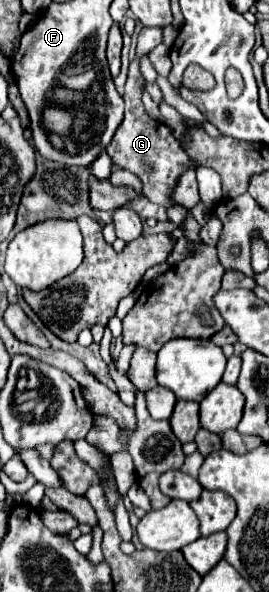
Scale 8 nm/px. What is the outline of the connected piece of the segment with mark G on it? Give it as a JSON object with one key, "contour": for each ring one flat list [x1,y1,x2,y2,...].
{"contour":[[143,28,141,34,137,36,137,56,135,60,131,60,129,64,129,76,127,76,127,84,125,84,125,94,123,94,123,100,125,100,125,118,121,122,121,126,117,128,113,140,109,142,109,146,105,148,107,154,111,156,111,160,137,174,141,184,143,184,143,194,159,204,159,206,173,206,171,202,171,192,175,188,175,182,179,180,179,176,193,166,193,162,189,160,189,156,183,152,183,148,179,146,179,142,175,140,175,136,171,134,171,128,165,126,163,122,159,120,153,120,147,116,145,108,143,108,143,102,141,102,141,94,143,94,143,86,145,86,145,78,141,76,141,70,139,70,139,60,141,56,149,54,157,44,161,44,161,28]]}

